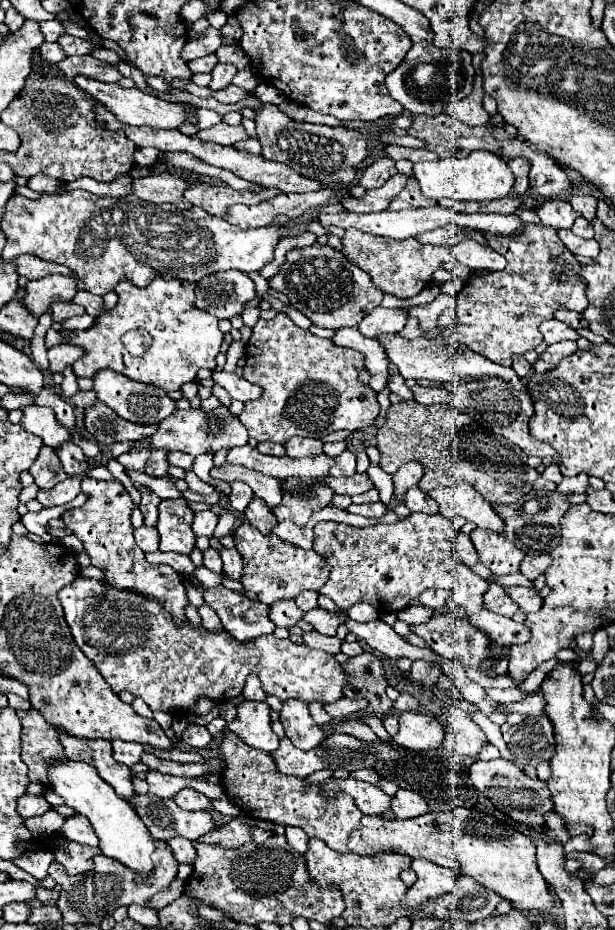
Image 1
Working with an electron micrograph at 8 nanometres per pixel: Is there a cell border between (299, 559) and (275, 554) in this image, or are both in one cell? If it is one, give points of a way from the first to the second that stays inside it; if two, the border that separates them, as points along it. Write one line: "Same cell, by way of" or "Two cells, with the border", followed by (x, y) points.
Same cell, by way of (291, 561), (285, 556)

